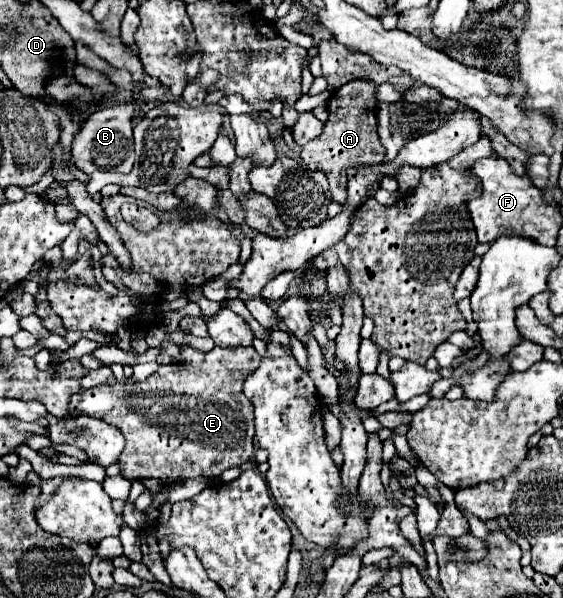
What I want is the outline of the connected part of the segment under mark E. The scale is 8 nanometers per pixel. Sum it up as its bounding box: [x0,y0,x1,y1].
[71,346,261,486]

